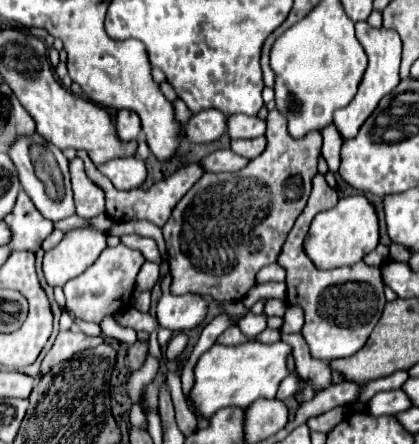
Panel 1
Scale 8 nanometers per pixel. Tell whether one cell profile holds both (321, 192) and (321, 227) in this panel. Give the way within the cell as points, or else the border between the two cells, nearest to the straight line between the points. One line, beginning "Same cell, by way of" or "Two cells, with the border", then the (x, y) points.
Two cells, with the border (339, 198), (339, 202), (332, 209), (320, 212), (314, 218), (305, 239), (305, 251), (318, 267)

